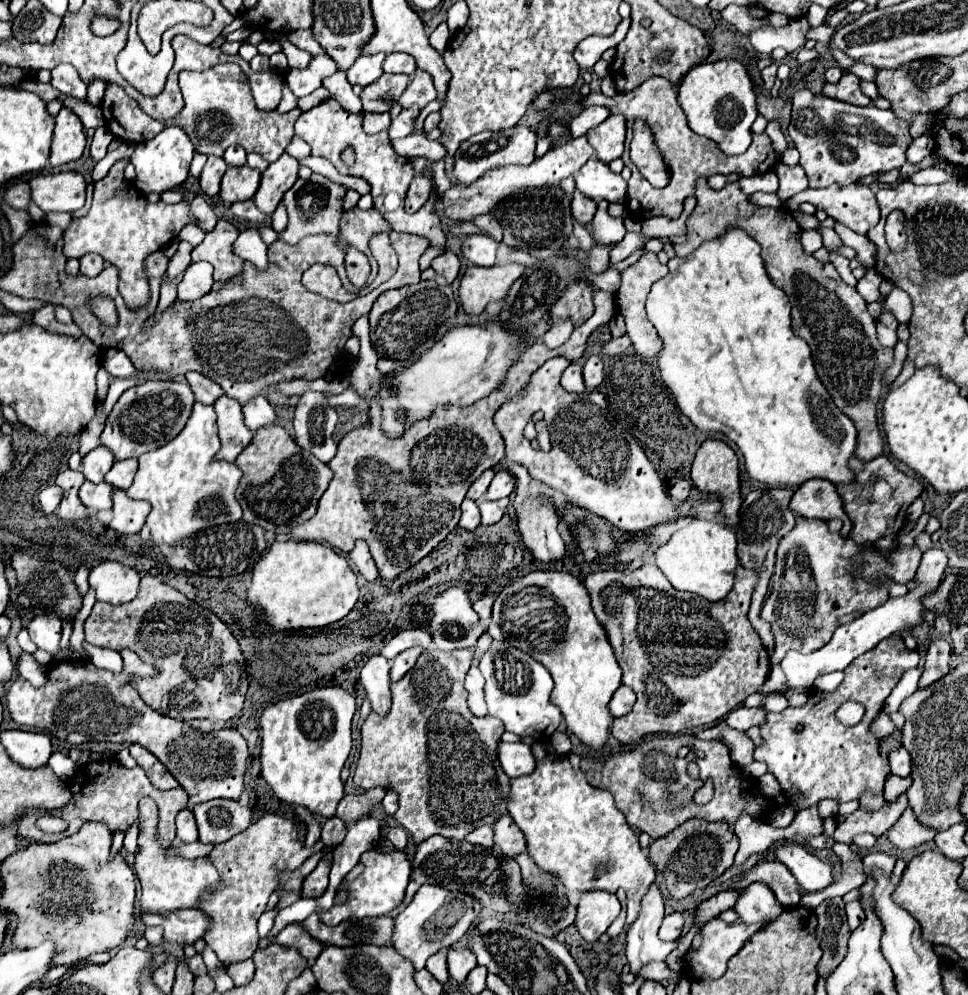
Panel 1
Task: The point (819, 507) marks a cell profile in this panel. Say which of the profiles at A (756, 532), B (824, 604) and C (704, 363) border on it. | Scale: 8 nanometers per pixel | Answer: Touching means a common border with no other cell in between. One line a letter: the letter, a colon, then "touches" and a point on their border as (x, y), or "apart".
A: touches (789, 505)
B: touches (811, 519)
C: touches (818, 477)

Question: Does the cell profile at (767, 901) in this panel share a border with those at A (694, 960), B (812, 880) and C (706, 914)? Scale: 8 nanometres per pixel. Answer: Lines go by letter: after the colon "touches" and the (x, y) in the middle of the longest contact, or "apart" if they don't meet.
A: touches (752, 922)
B: apart
C: touches (737, 899)

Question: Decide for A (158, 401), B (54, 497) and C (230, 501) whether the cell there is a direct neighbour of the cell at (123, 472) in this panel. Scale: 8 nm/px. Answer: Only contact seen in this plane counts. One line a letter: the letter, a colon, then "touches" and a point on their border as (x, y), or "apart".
A: touches (127, 458)
B: apart
C: touches (135, 474)

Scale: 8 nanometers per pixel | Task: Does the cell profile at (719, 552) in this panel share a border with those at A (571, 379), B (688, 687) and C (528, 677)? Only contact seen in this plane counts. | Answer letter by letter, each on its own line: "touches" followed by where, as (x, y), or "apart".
A: apart
B: touches (679, 589)
C: apart

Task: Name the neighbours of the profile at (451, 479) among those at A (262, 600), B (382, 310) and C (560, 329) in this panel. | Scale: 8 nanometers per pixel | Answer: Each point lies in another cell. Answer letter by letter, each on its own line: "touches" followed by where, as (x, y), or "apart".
A: touches (319, 543)
B: touches (370, 340)
C: touches (557, 347)

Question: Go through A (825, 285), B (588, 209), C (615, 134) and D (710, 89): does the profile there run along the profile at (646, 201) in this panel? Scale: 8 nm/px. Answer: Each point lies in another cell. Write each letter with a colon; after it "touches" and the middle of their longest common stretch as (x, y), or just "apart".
A: touches (696, 182)
B: apart
C: touches (624, 118)
D: touches (706, 136)

